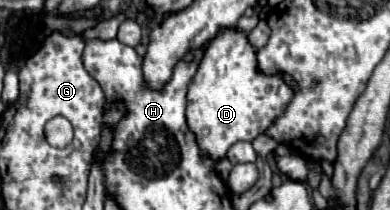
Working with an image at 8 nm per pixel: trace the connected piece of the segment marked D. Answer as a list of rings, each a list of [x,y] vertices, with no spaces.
[[[224,27],[206,45],[198,71],[190,81],[186,119],[200,149],[212,159],[220,159],[226,157],[226,151],[234,143],[254,141],[266,133],[292,97],[294,91],[280,75],[264,75],[258,69],[256,49],[250,45],[248,35],[238,27]]]

